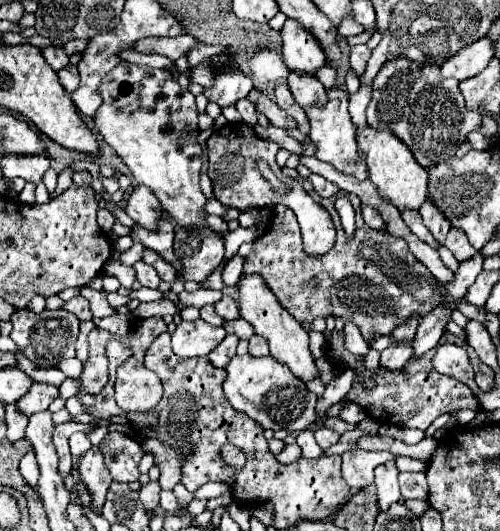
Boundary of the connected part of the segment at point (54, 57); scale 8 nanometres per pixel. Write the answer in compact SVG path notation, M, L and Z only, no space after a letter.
M45 47L45 49L41 49L41 51L43 51L45 61L47 61L55 71L59 71L59 69L63 69L63 67L69 65L69 57L65 55L65 51L63 51L61 47Z

